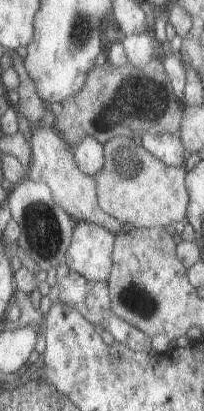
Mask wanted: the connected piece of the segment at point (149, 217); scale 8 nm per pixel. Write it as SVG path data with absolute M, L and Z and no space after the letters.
M112 137L104 145L106 161L102 171L96 173L96 193L98 207L102 213L120 221L126 229L154 229L176 225L188 215L188 191L186 191L186 171L184 167L168 167L152 153L148 153L138 139Z

